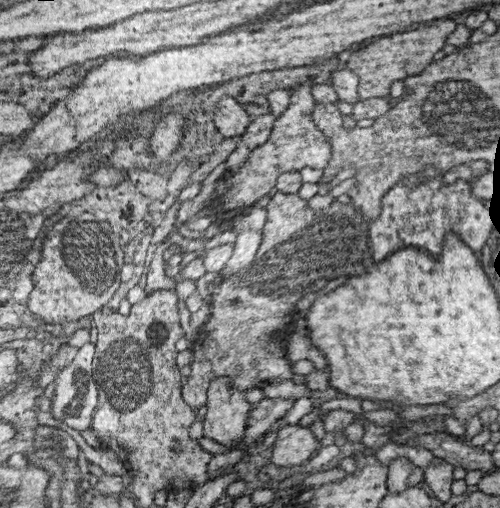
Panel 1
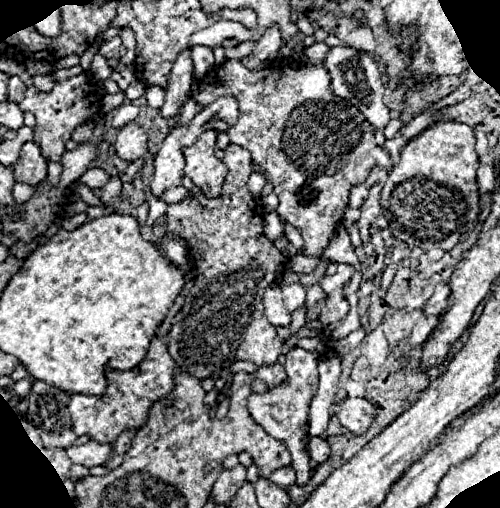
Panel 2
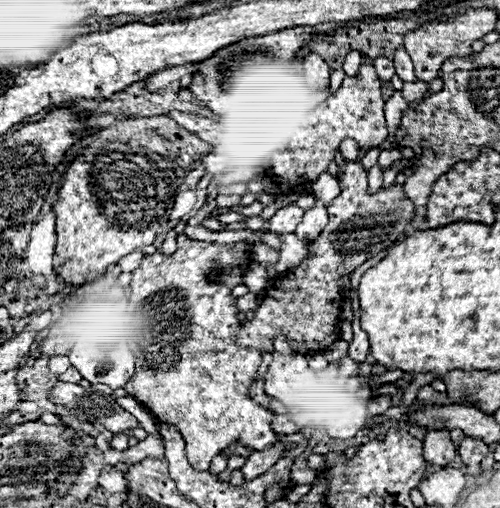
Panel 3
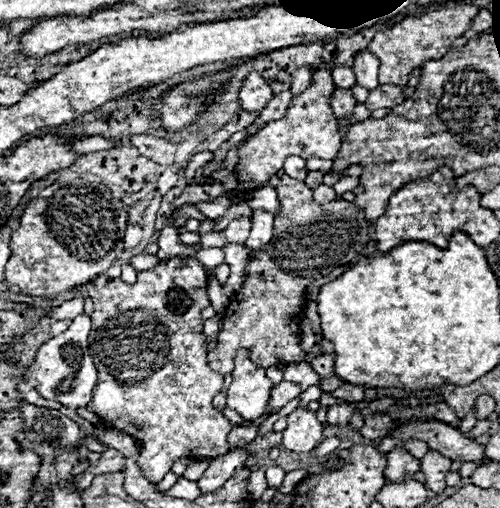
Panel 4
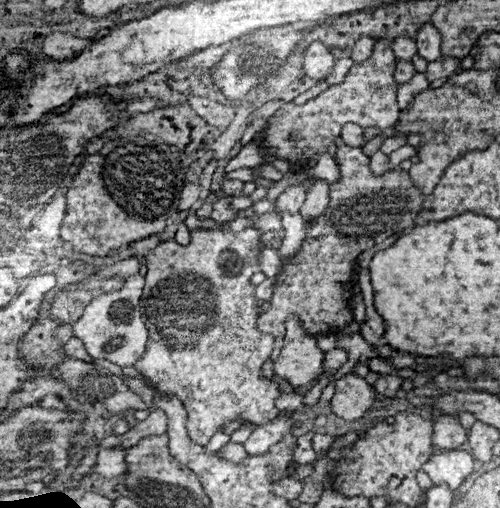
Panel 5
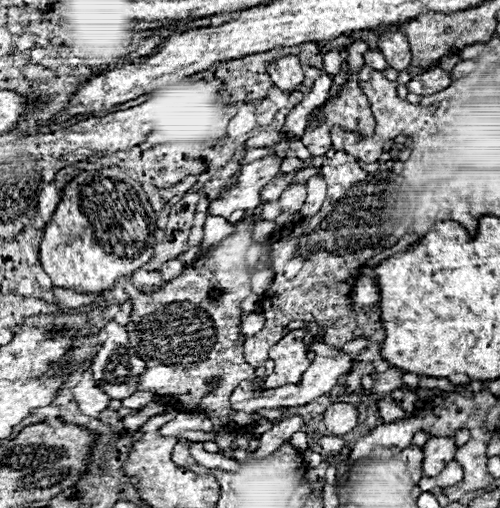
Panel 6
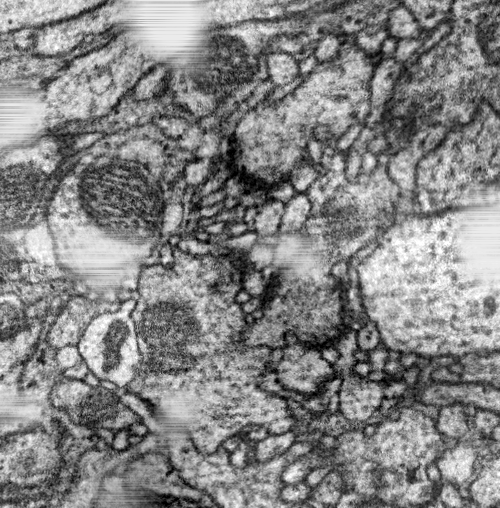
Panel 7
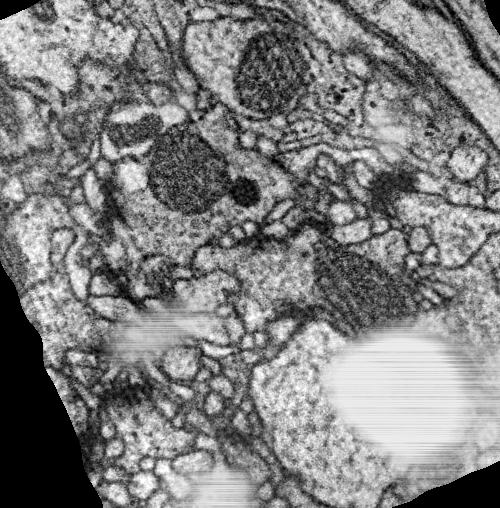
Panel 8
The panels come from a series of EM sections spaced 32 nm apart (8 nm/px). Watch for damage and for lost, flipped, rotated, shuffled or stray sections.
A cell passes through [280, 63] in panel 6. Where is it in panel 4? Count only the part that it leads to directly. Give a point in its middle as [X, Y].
[255, 93]

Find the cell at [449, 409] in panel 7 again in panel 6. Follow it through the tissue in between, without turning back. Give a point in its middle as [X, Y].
[440, 452]

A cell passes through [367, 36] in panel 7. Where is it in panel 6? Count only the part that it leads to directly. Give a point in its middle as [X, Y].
[375, 59]

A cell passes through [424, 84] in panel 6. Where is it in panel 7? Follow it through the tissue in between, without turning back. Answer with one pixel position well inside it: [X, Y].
[406, 49]

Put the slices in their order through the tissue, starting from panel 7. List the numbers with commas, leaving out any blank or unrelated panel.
7, 3, 5, 4, 1, 8, 2, 6

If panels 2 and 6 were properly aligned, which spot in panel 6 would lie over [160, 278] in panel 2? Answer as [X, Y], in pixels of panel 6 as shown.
[391, 285]

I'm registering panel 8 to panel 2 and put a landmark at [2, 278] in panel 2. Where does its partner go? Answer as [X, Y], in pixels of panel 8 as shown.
[304, 502]

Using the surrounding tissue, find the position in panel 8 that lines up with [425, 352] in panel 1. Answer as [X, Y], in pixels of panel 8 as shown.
[328, 428]

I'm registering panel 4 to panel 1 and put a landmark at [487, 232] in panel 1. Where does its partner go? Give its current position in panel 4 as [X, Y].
[494, 234]

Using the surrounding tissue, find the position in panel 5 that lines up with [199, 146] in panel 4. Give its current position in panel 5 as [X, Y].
[258, 109]

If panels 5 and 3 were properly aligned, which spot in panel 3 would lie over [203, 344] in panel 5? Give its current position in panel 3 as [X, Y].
[185, 361]

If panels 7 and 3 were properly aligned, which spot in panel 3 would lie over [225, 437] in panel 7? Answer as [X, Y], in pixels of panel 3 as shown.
[216, 452]

